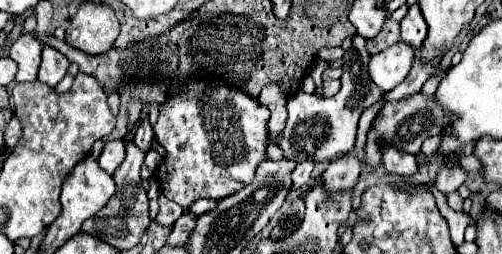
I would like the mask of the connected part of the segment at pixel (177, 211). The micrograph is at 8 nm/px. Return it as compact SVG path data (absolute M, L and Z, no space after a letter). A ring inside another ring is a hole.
M161 195L161 197L159 197L159 213L157 213L157 217L155 217L153 221L159 223L159 225L163 225L163 227L173 227L173 223L175 223L181 215L183 215L183 207L177 205L175 201L167 199L165 195Z

